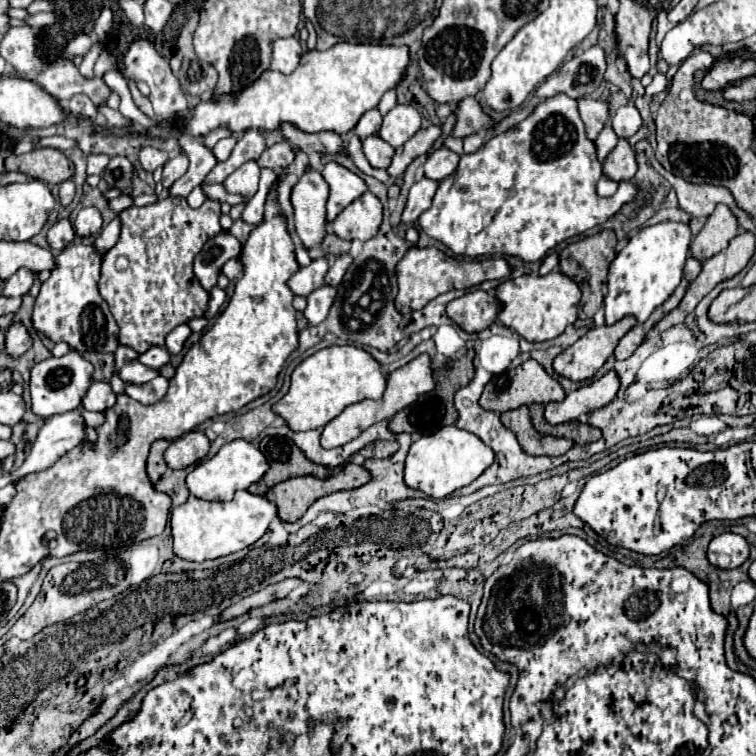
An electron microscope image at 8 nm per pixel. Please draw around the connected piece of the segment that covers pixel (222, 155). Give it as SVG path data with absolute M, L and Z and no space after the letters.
M229 136L229 138L223 138L223 140L219 140L219 142L217 142L215 146L213 146L213 154L215 154L215 158L217 158L219 162L227 160L235 144L237 144L237 140L235 140L233 136Z

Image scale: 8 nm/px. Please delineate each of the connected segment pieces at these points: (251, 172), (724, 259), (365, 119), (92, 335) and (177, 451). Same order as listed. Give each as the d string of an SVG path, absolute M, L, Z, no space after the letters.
M255 160L245 162L241 168L237 168L225 182L225 190L231 194L241 194L247 200L255 196L257 192L257 184L259 184L259 166Z
M741 232L741 234L737 234L731 242L729 242L729 246L725 248L725 250L721 250L719 254L715 254L715 256L711 256L709 260L705 260L703 262L703 268L701 268L701 274L689 284L689 288L687 288L687 292L685 292L685 296L683 296L683 300L679 302L679 306L675 308L675 310L671 310L661 322L657 322L655 326L653 326L653 330L657 330L657 332L663 332L663 330L667 330L667 328L671 328L671 326L675 326L675 324L679 324L679 322L683 322L685 320L685 316L699 304L699 300L705 296L705 294L709 294L719 282L723 282L723 280L727 280L727 278L731 278L731 276L735 276L737 272L741 272L745 266L747 266L747 262L751 260L751 256L753 256L753 252L755 252L755 236L751 234L751 232Z
M373 108L373 110L369 110L369 112L365 112L365 114L361 116L361 120L359 120L357 126L353 128L353 132L355 132L361 140L365 140L367 136L379 132L379 128L381 128L381 120L383 120L383 116L379 114L379 110Z
M69 244L59 256L55 256L57 268L51 272L49 280L41 284L41 292L35 300L33 308L33 326L43 332L53 342L67 342L77 352L115 352L119 342L119 326L107 306L107 302L101 298L97 290L99 280L99 268L101 268L101 254L95 252L93 244Z
M189 432L169 444L165 450L165 462L169 468L187 468L201 462L209 452L209 438L203 432Z

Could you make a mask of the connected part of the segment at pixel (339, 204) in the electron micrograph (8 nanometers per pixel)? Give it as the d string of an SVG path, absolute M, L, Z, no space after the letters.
M327 162L321 176L329 184L329 200L327 200L327 222L333 222L335 216L353 200L357 200L365 190L367 184L363 178L347 170L337 162Z

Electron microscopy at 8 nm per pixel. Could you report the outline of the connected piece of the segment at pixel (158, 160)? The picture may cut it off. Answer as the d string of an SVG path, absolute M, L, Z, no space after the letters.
M145 146L139 152L139 162L141 162L143 170L153 172L155 168L159 168L159 166L163 166L167 162L167 152L159 150L159 148L153 148L153 146Z

